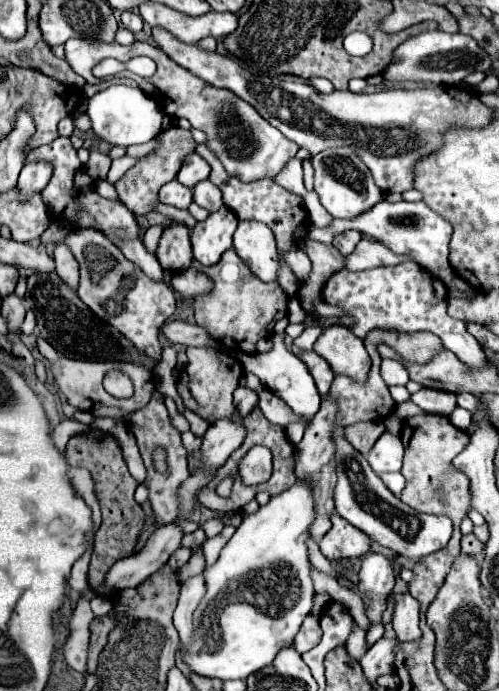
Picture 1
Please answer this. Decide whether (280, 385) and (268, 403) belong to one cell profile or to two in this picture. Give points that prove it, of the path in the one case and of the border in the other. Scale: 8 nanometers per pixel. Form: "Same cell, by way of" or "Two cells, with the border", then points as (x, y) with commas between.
Two cells, with the border (263, 386), (282, 399), (294, 412), (296, 420), (291, 422), (286, 428)

